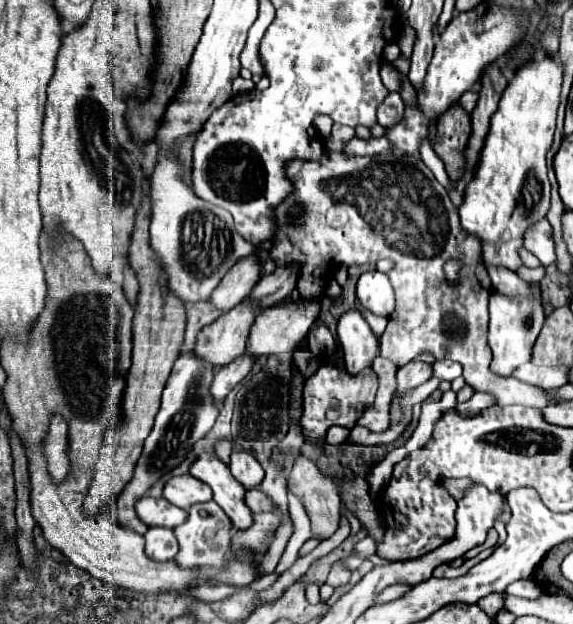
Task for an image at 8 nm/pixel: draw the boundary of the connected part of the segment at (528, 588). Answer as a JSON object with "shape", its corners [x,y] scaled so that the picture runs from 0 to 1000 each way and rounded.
{"shape":[[[904,929],[894,939],[887,939],[883,946],[890,955],[908,955],[908,958],[939,958],[946,952],[946,946],[921,929]]]}

